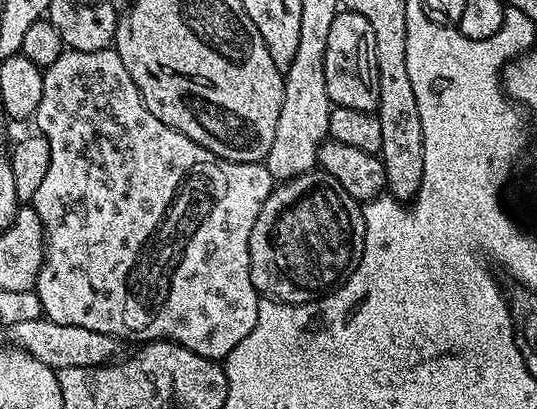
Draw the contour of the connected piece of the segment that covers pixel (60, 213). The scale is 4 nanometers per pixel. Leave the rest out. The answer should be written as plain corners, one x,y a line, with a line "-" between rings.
114,47
93,50
92,52
65,50
61,54
61,58
57,58
57,62
53,62
53,66
45,69
43,81
45,82
45,90
41,90
41,106
37,106
33,117
33,124
39,127
36,129
49,142
49,170
45,170
45,178
41,178
41,186
38,188
33,201
33,207
37,210
37,218
41,218
45,237
43,265
41,266
39,277
33,289
39,296
39,301
43,307
43,316
53,322
61,322
65,326
85,326
85,330
97,330
101,334
109,334
116,338
122,338
122,336
144,336
142,339
147,342
152,340
174,340
176,344
185,346
205,358
220,362
226,361
228,354
237,346
237,342
241,342
241,338
245,338
249,334
249,330
253,330
253,326
257,326
257,310
259,309
261,297
259,291
253,286
253,282
251,281
249,234
253,230
253,222
257,222
257,214
261,214
261,206
265,206
265,202
269,198
273,187
273,178
269,174
266,163
238,164
232,160
221,160
217,154
205,150
205,146
201,146
197,142
190,140
185,134
181,134
177,130
165,126
165,122
161,122
161,118
157,118
145,106
145,102
141,98
141,94
129,74
129,70
125,70
125,62
121,62
121,58
115,53

